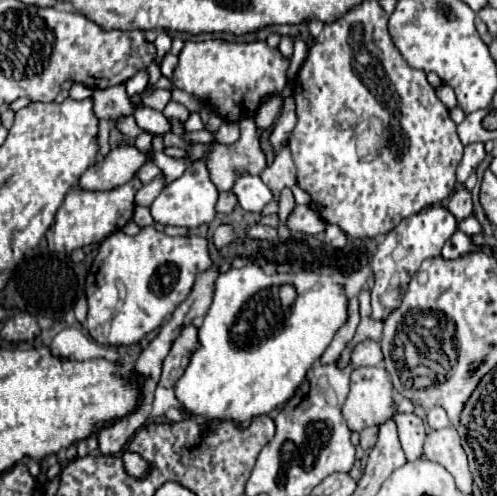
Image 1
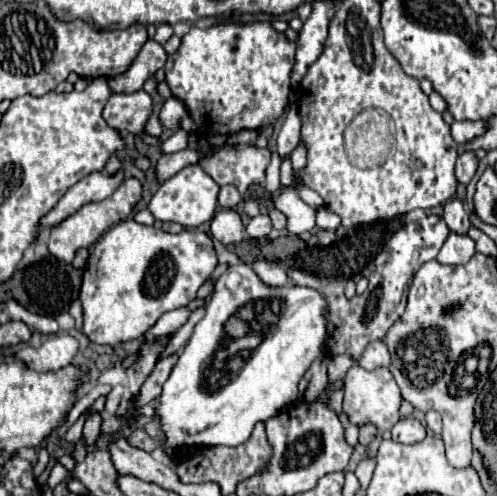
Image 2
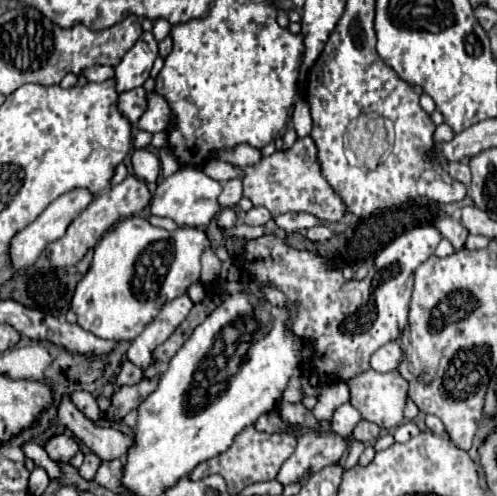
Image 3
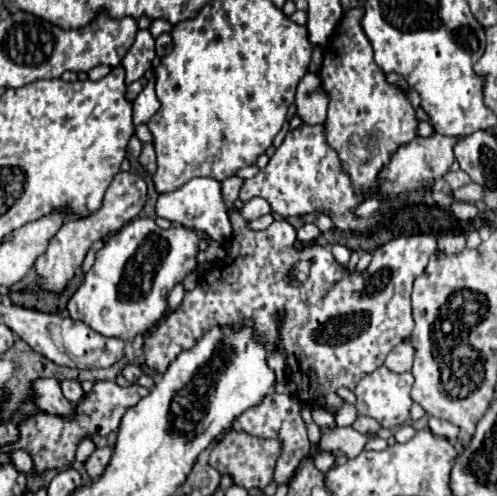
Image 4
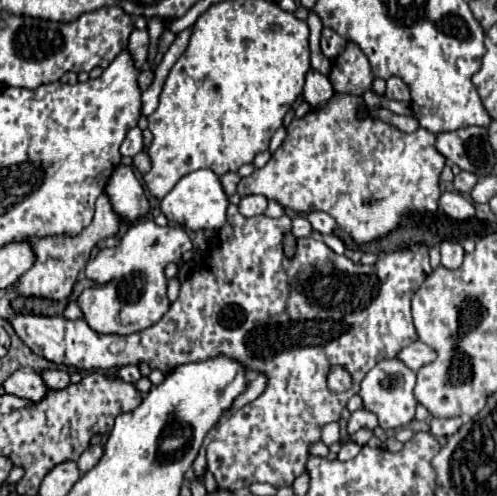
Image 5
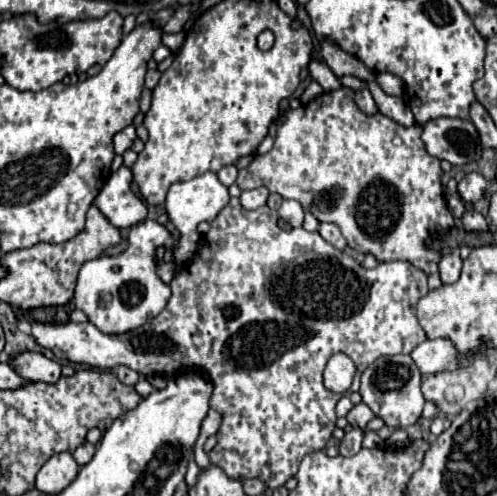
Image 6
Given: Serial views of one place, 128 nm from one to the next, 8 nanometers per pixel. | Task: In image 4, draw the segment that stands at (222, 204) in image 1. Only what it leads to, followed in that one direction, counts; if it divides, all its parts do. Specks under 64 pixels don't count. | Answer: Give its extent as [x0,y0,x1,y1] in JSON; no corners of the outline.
[222,176,242,206]

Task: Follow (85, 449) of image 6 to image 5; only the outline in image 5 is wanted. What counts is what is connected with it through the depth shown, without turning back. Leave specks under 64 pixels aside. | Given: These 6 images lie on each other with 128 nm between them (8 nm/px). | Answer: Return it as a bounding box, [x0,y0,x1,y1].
[78,446,102,474]

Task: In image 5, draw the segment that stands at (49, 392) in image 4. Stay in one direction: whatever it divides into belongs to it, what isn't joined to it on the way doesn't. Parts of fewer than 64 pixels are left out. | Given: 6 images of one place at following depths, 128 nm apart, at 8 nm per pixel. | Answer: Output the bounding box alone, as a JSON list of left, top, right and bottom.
[2,370,46,402]

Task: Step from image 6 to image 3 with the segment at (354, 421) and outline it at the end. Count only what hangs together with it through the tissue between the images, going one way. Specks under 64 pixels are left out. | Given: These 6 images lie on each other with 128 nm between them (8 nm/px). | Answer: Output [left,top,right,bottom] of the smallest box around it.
[352,420,380,444]

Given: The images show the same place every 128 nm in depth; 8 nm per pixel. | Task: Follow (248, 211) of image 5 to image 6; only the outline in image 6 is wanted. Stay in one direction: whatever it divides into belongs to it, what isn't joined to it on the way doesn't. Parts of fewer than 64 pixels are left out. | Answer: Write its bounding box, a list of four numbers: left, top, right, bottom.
[240,188,268,210]

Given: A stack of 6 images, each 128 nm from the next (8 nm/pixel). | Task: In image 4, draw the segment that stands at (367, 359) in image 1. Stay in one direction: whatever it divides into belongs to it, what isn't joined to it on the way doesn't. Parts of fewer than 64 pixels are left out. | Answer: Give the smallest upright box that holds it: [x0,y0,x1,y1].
[384,340,414,372]

